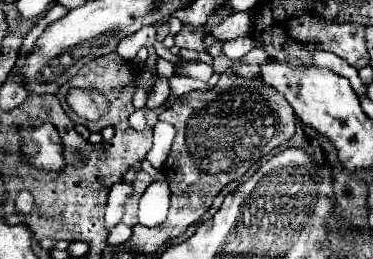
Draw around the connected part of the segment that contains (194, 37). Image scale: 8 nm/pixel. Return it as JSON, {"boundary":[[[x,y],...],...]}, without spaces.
{"boundary":[[[183,28],[181,32],[175,34],[175,44],[177,44],[179,48],[189,48],[189,50],[199,50],[199,52],[203,52],[203,50],[205,50],[205,46],[201,44],[203,36],[205,36],[203,28],[199,28],[199,30]]]}

